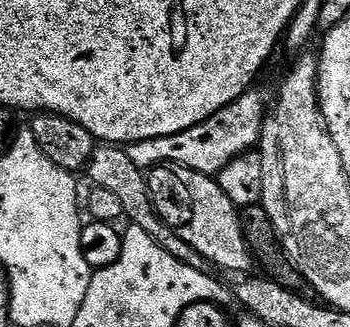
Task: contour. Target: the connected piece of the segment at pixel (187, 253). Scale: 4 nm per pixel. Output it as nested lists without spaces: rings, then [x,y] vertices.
[[[94,149],[92,159],[87,167],[88,174],[94,187],[106,189],[118,198],[122,205],[124,217],[132,225],[143,228],[143,231],[147,232],[147,236],[151,236],[151,240],[155,240],[155,244],[159,248],[163,248],[163,252],[168,252],[170,256],[175,256],[175,260],[179,260],[195,270],[204,271],[206,269],[205,258],[190,250],[187,244],[183,244],[183,240],[179,240],[179,236],[175,236],[171,227],[158,216],[156,208],[153,207],[153,201],[149,199],[149,178],[146,171],[135,165],[124,149]]]

